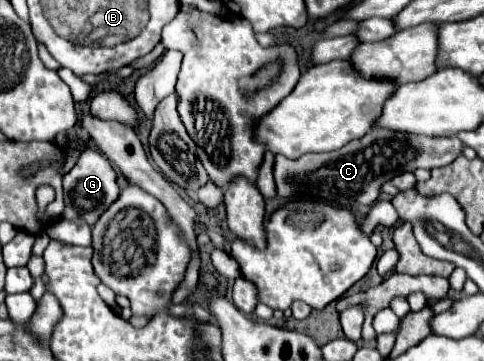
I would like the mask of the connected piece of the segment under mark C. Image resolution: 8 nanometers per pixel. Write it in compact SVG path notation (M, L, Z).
M372 129L364 137L354 139L346 143L344 147L330 151L330 153L306 153L298 159L286 159L284 155L274 157L274 179L276 179L276 191L278 197L284 201L318 201L326 203L332 207L342 207L342 209L358 209L358 207L370 207L378 195L380 189L386 181L392 177L404 173L404 171L414 171L418 167L422 169L434 169L434 167L444 167L452 163L458 155L462 153L462 141L458 137L422 137L422 135L406 135L406 133L394 133L388 129Z

